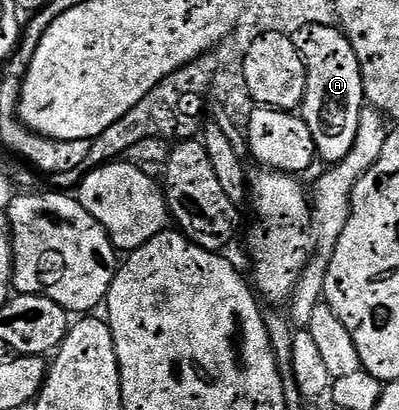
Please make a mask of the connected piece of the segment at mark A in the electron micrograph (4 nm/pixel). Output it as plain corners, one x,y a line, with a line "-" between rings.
334,24
302,27
295,33
293,40
307,68
305,99
301,106
302,119
313,133
318,160
338,163
353,148
353,139
357,139
357,123
361,123
361,111
365,108
357,55
351,41

